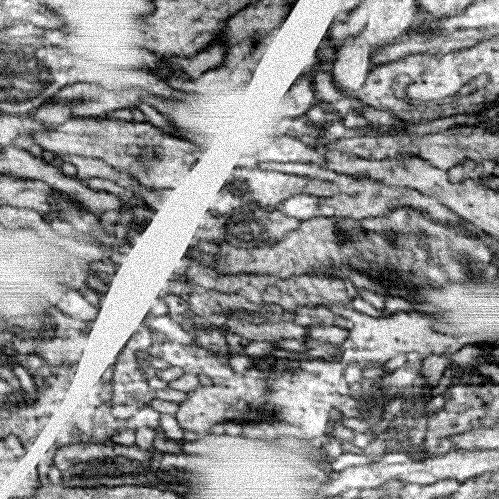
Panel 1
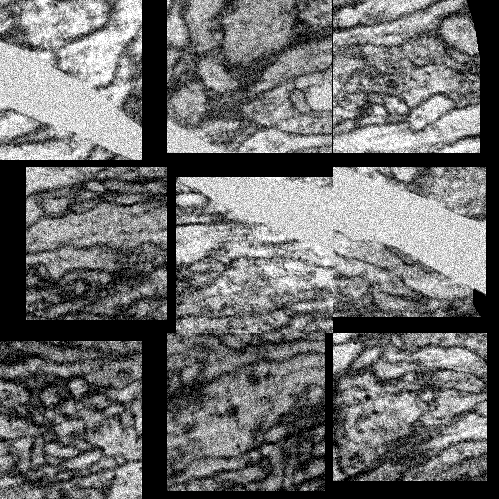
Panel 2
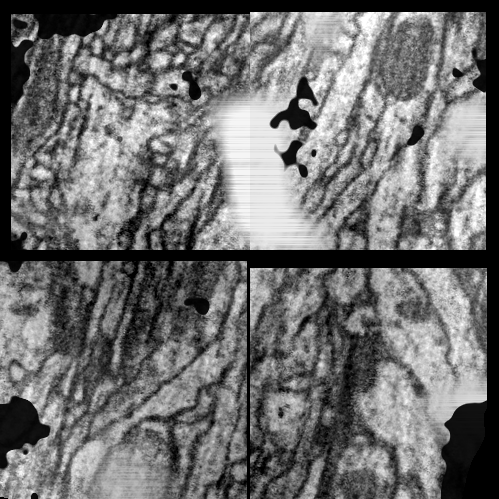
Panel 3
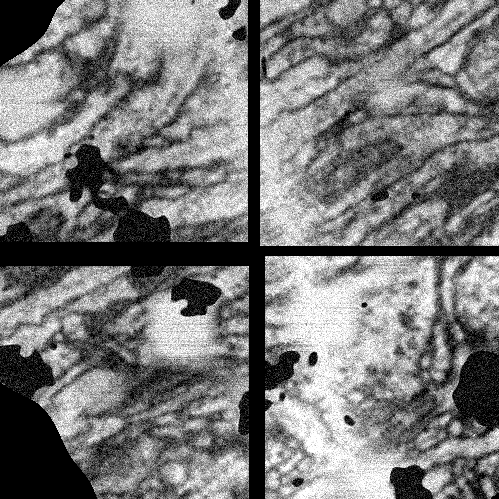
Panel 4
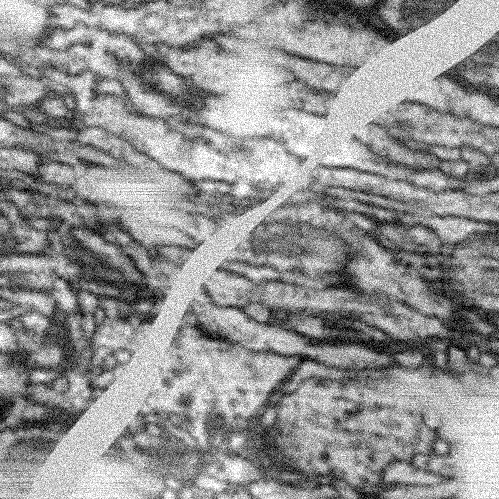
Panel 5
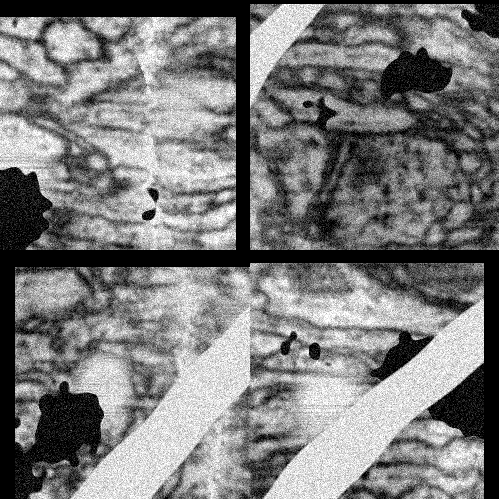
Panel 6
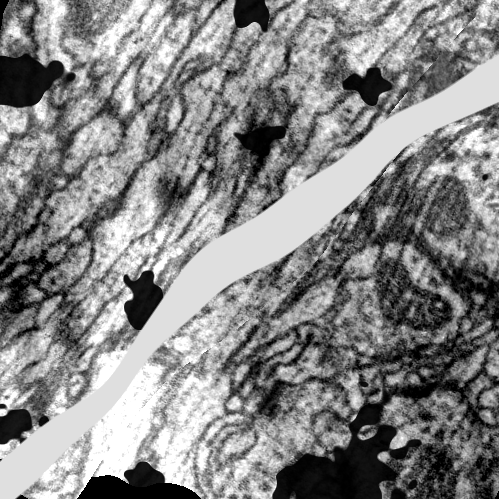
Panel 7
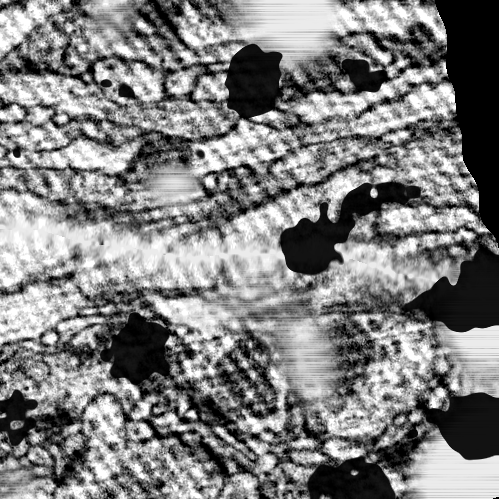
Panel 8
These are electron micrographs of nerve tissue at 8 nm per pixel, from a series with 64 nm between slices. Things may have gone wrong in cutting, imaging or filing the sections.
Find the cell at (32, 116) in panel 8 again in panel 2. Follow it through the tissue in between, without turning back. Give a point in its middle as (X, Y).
(31, 210)

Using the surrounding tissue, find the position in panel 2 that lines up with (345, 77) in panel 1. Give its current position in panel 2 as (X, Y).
(234, 64)

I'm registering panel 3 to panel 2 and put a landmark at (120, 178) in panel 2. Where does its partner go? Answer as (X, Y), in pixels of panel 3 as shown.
(349, 187)

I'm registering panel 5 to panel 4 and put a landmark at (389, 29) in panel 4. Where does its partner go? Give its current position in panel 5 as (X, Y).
(429, 172)

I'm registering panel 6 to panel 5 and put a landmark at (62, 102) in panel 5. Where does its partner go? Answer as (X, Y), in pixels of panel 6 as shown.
(96, 157)

